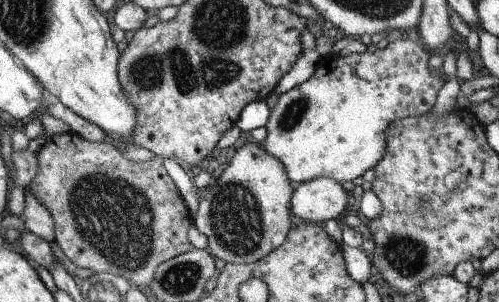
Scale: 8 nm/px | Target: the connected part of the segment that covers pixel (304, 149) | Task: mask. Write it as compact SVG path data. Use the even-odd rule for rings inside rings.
M404 36L401 39L388 44L384 50L376 50L376 52L364 52L353 53L344 57L339 55L329 55L323 63L318 66L318 70L311 75L311 78L292 88L289 92L279 96L279 100L276 105L269 110L269 120L265 125L267 136L266 140L261 144L264 151L267 151L268 155L274 155L276 159L279 159L280 163L286 167L288 178L291 182L296 182L296 185L303 184L307 181L314 181L316 179L330 178L335 182L348 182L348 180L354 180L358 176L362 177L366 170L374 169L380 160L384 157L386 151L386 138L388 126L393 121L405 117L418 117L427 114L435 105L438 91L445 84L445 81L440 79L439 73L432 74L428 70L428 59L430 54L423 48L423 46L417 41L414 42L411 36Z

